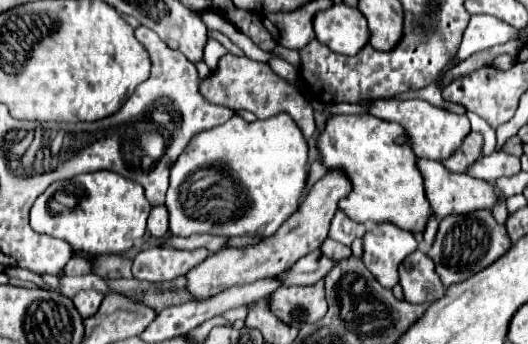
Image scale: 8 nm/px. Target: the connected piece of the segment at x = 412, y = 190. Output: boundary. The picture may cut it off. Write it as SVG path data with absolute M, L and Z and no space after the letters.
M359 113L359 115L331 115L325 123L325 129L319 133L317 139L317 149L321 153L321 161L331 169L341 169L349 181L351 181L351 193L339 201L339 209L353 221L357 223L393 223L405 231L423 231L427 217L431 215L431 207L425 201L425 191L423 191L423 179L421 173L417 171L417 157L413 151L409 151L409 145L397 145L395 139L403 135L401 125L389 123L383 119L377 119L369 113Z

